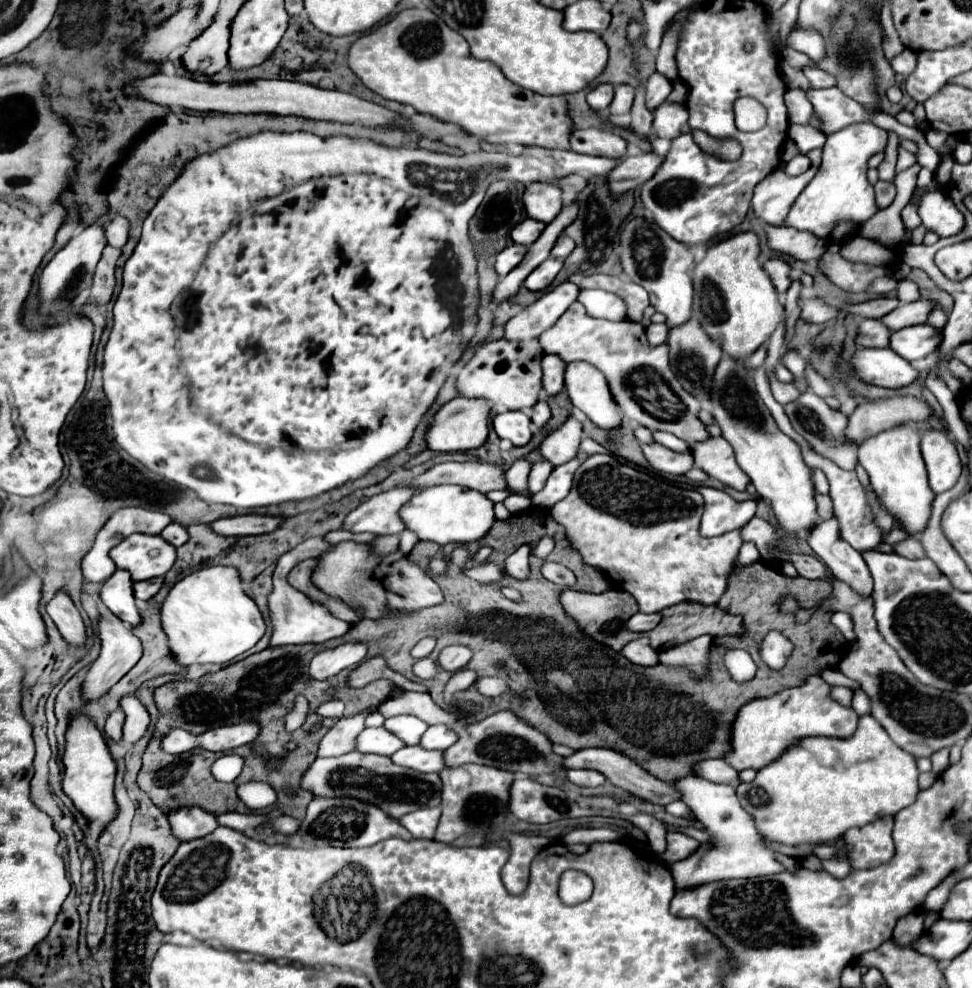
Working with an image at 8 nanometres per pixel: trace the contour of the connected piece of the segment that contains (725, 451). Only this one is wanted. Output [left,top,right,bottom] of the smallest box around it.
[691,437,751,491]

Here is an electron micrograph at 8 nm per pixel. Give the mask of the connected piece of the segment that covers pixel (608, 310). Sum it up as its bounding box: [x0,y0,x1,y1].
[577,289,627,321]

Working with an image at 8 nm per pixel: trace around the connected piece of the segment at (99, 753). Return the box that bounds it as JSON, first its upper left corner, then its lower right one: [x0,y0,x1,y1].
[63,715,117,827]

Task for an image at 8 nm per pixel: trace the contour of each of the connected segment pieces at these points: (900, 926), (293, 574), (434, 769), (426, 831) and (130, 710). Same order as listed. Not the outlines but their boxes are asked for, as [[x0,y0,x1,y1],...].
[[893,913,923,945],[289,559,317,591],[391,745,445,773],[399,807,441,839],[121,695,149,743]]

